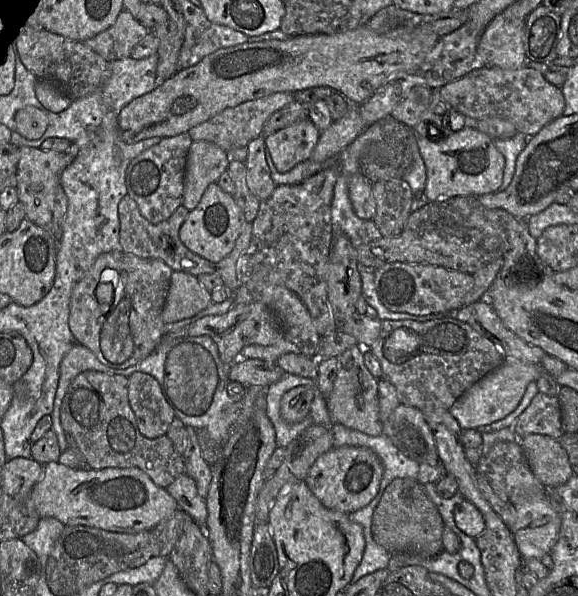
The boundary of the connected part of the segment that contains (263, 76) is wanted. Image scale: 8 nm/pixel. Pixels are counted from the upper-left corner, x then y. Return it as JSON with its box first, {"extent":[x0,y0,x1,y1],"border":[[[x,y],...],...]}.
{"extent":[118,24,440,143],"border":[[[362,24],[355,29],[333,35],[301,35],[287,40],[245,42],[221,48],[202,58],[197,64],[178,70],[156,87],[131,100],[119,112],[118,127],[126,143],[151,137],[172,137],[215,116],[222,110],[276,92],[327,86],[340,92],[352,105],[361,105],[390,77],[399,72],[416,72],[440,37],[432,30],[416,28],[398,37],[378,34]]]}

